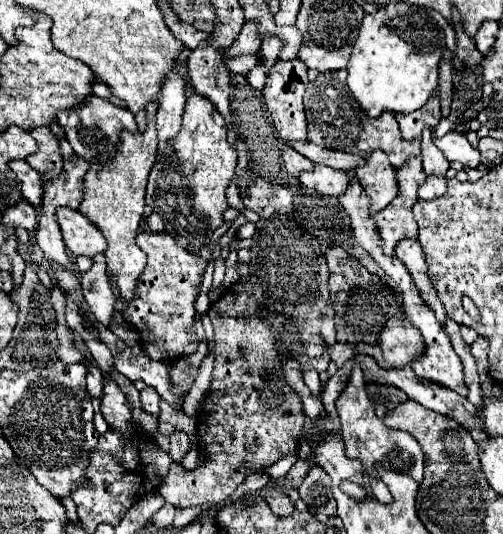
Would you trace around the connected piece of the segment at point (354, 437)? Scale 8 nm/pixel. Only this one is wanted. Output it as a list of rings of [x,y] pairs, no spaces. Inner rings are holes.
[[[355,365],[351,369],[351,377],[347,387],[343,389],[343,393],[339,395],[339,399],[335,401],[339,419],[341,419],[341,429],[343,429],[343,441],[345,441],[345,455],[349,459],[359,459],[365,467],[367,473],[375,471],[375,465],[383,463],[385,467],[389,467],[391,471],[397,473],[411,473],[413,479],[421,481],[423,479],[423,451],[419,447],[419,443],[405,431],[389,431],[383,421],[375,415],[367,389],[365,389],[365,381],[361,375],[361,369]]]

